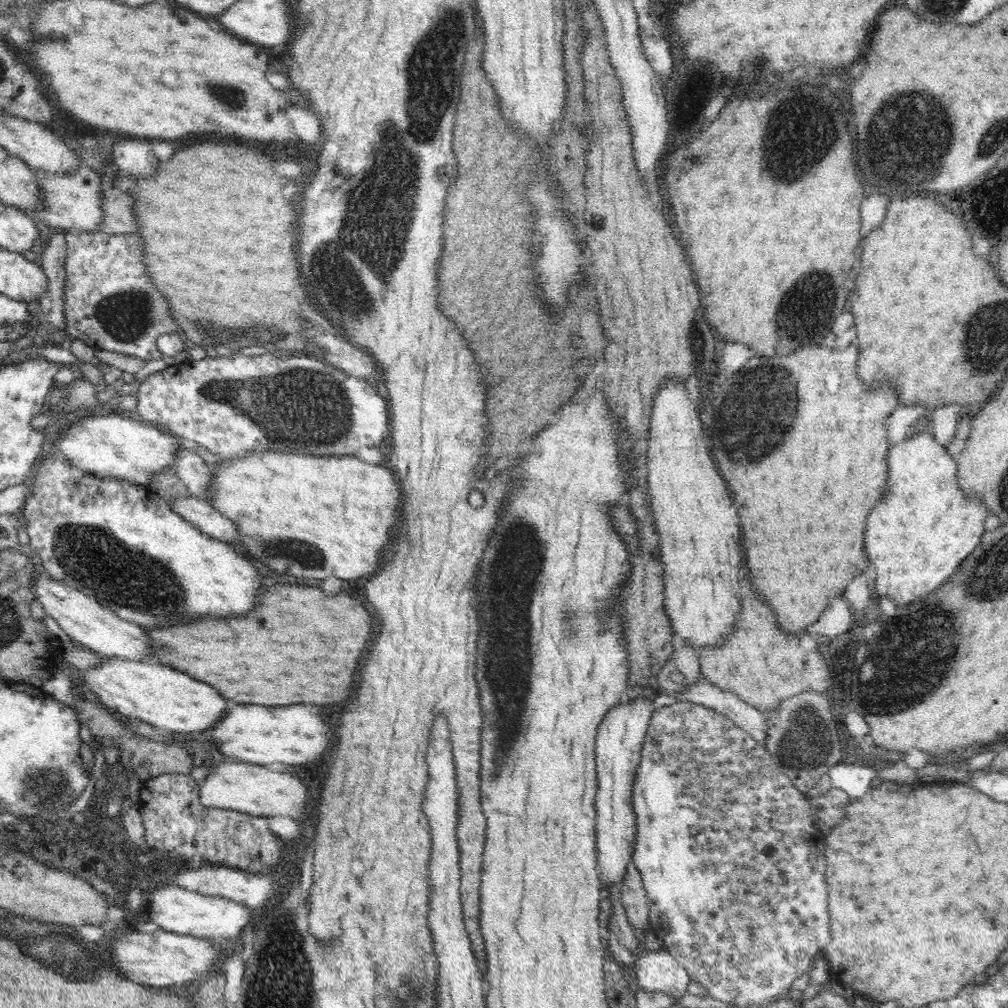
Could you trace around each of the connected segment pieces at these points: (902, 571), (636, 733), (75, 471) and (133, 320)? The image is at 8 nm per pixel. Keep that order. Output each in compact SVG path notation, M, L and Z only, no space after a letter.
M918 434L914 438L908 438L904 440L902 444L894 446L890 452L888 452L888 486L886 486L886 492L884 492L884 498L876 504L876 508L872 510L872 514L868 516L868 526L866 526L866 534L864 534L864 550L868 554L868 560L876 570L876 593L880 594L880 597L888 597L892 601L896 602L897 607L904 607L930 592L934 592L958 566L960 562L976 548L976 544L980 544L980 538L984 534L984 520L988 516L988 510L984 508L983 502L978 502L978 498L966 498L964 493L959 487L957 479L957 459L952 458L946 449L935 441L932 434Z
M638 697L629 702L625 698L624 702L616 703L612 706L604 720L599 724L597 737L595 740L595 763L597 764L598 792L595 798L596 805L596 834L597 834L597 860L599 864L599 875L601 886L608 890L612 885L620 884L624 880L624 875L628 863L634 856L633 846L636 838L636 815L633 814L632 789L637 766L640 764L641 748L644 744L645 732L647 731L651 713L655 710L654 701L646 697Z
M52 456L44 457L37 464L36 474L28 485L29 495L19 515L21 523L30 537L26 548L28 554L38 554L42 559L42 566L55 580L100 601L102 606L112 610L122 620L147 629L164 626L164 624L180 624L186 620L194 620L196 616L210 616L210 614L212 616L238 616L238 614L248 612L252 608L252 604L258 600L258 592L260 592L258 588L262 582L260 582L260 574L252 565L250 558L248 559L244 553L238 552L234 544L216 540L192 526L190 522L186 522L179 514L172 512L167 501L148 486L140 486L122 479L98 477Z
M70 232L65 235L65 287L64 312L67 325L64 332L99 350L109 350L144 360L162 357L157 349L156 339L163 334L178 333L179 326L168 314L168 302L160 296L148 278L143 258L142 240L136 234L110 235L104 232Z

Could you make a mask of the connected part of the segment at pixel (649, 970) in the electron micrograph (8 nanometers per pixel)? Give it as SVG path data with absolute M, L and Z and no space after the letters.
M663 948L643 949L633 970L640 989L664 992L675 999L686 994L691 980L688 971Z

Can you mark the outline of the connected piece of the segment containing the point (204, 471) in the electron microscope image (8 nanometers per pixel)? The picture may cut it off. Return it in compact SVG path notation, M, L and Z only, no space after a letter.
M180 447L175 452L173 466L179 478L186 483L190 494L207 500L213 481L213 471L210 471L197 451Z

